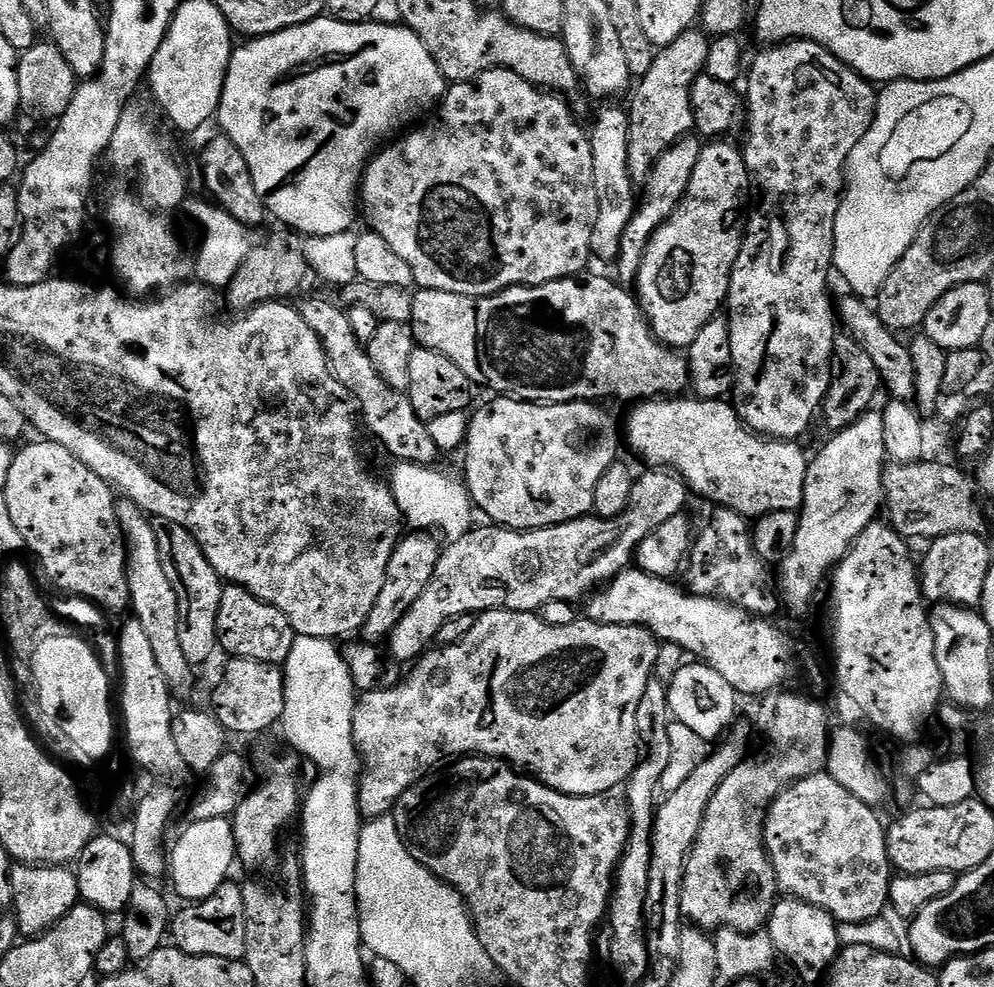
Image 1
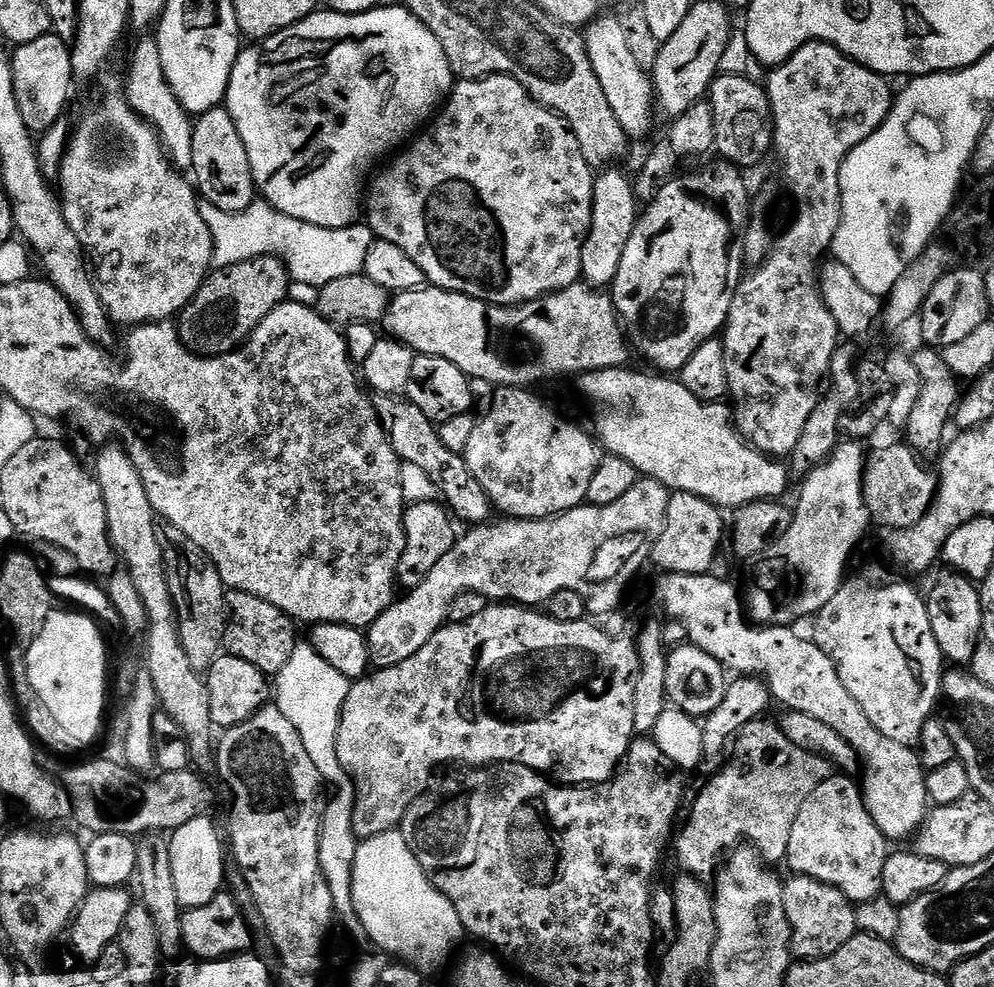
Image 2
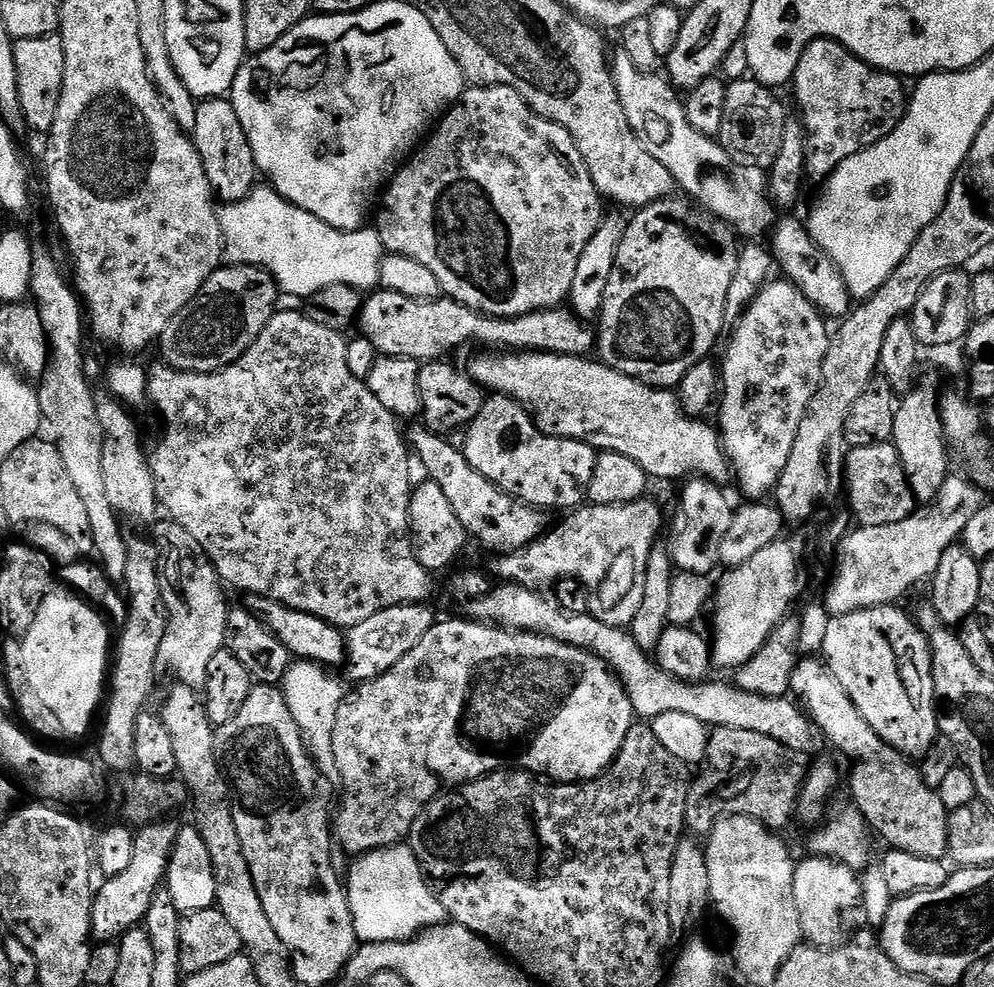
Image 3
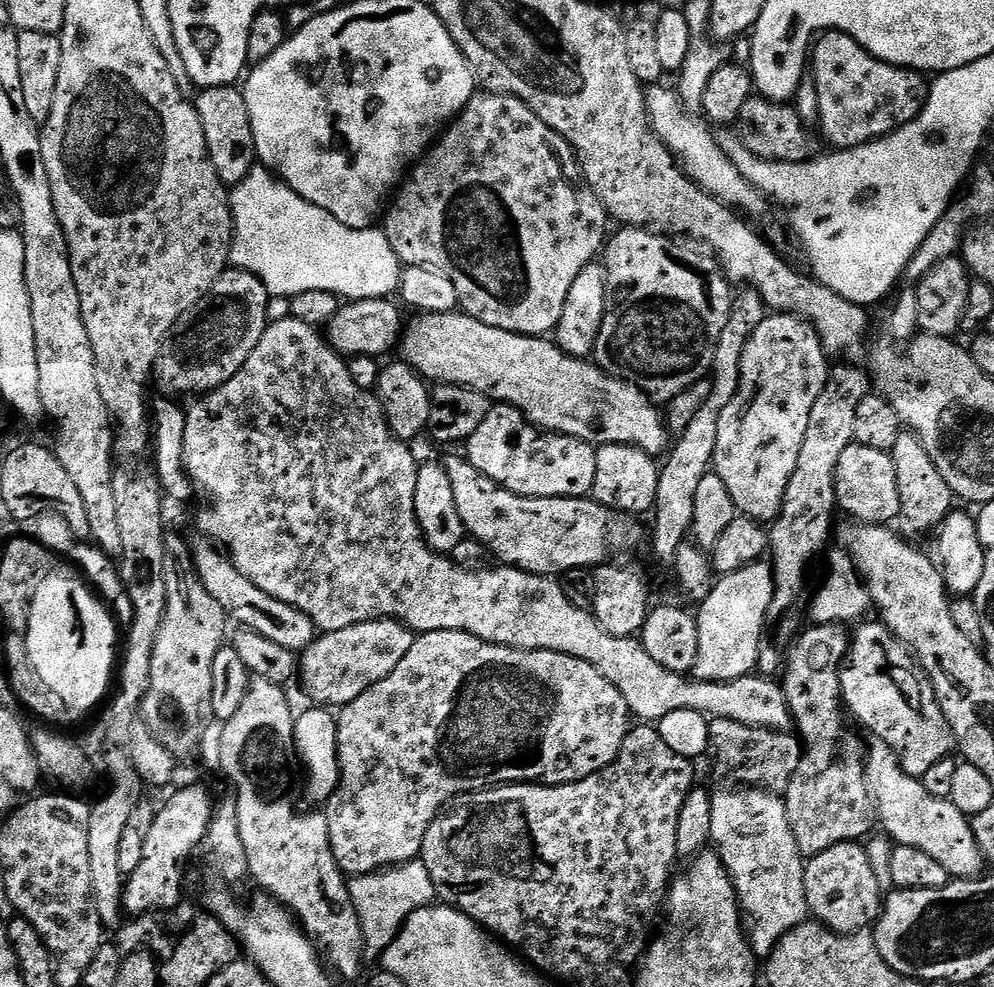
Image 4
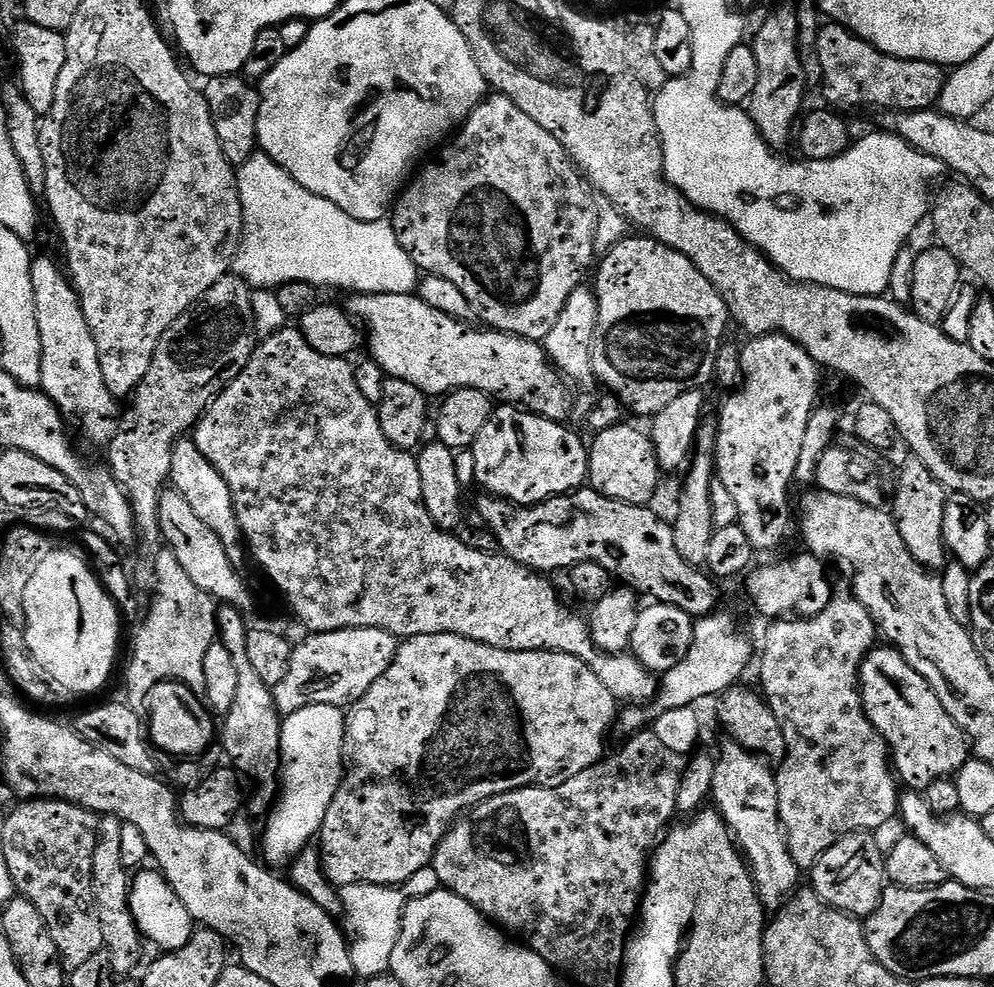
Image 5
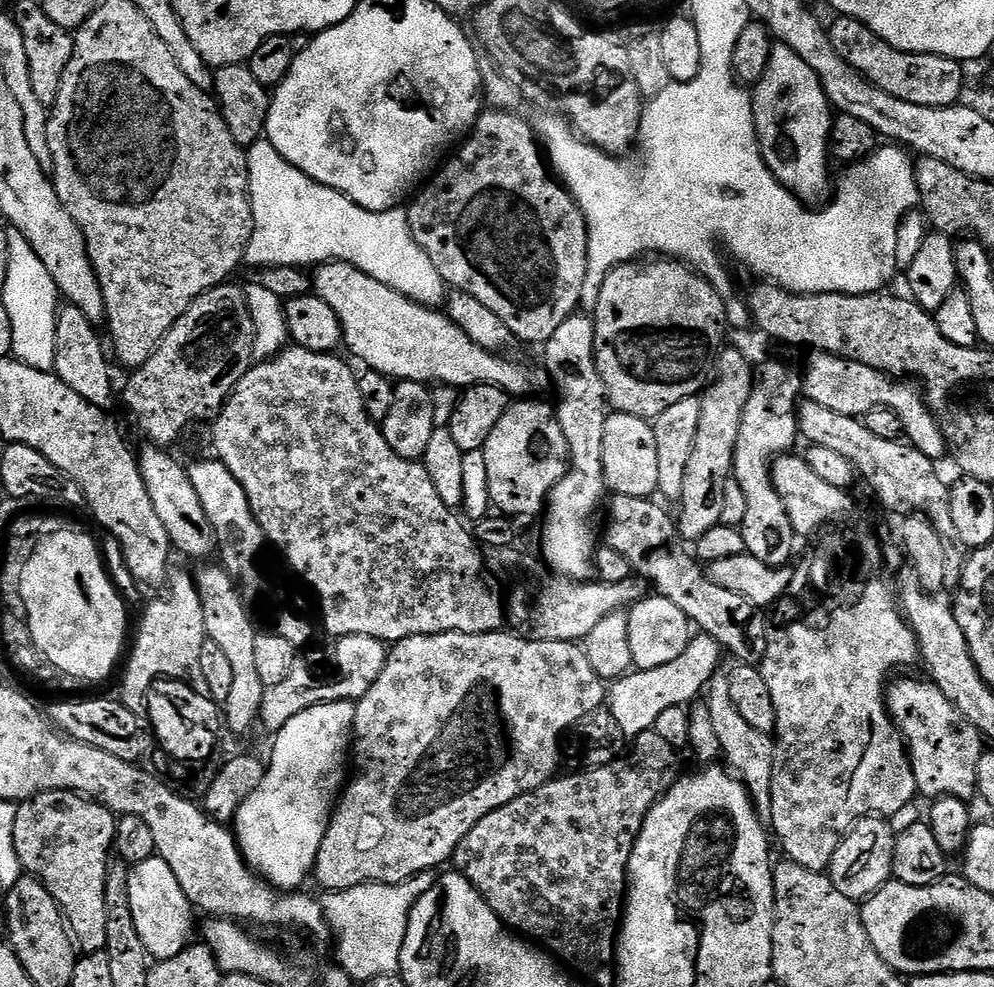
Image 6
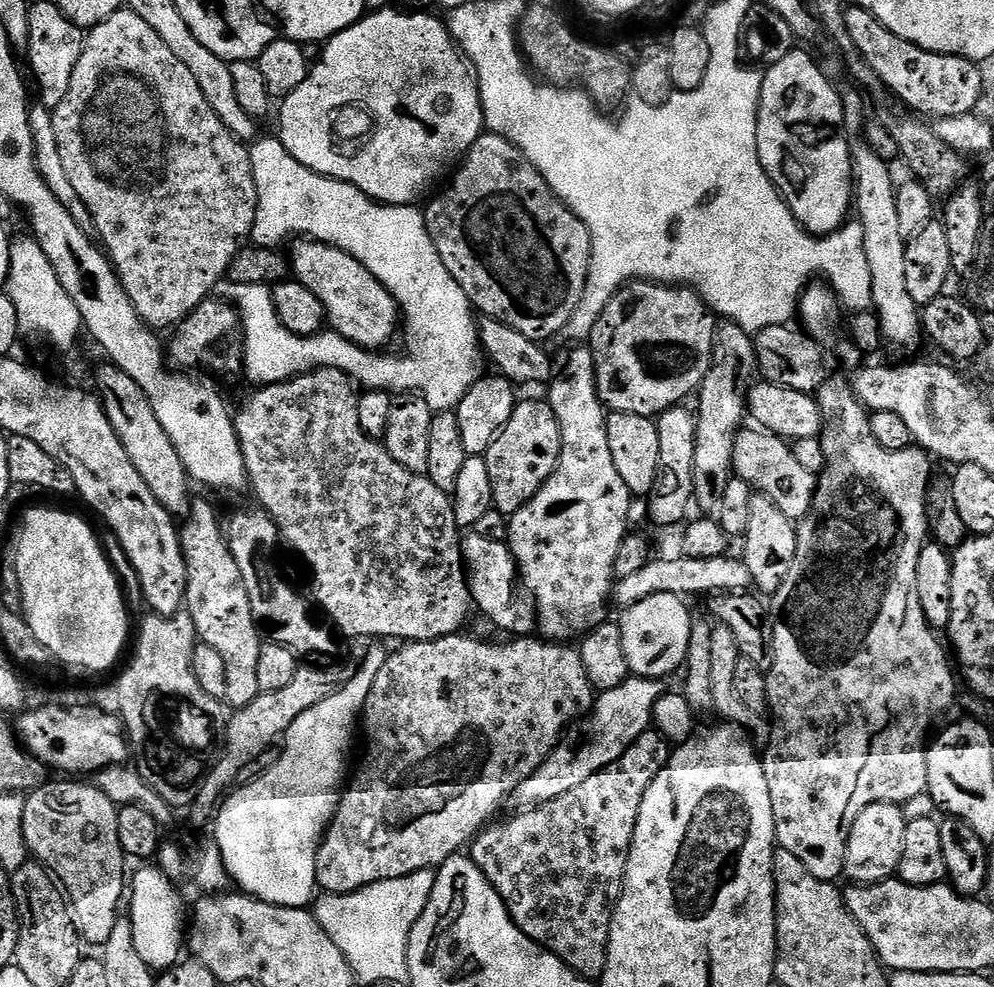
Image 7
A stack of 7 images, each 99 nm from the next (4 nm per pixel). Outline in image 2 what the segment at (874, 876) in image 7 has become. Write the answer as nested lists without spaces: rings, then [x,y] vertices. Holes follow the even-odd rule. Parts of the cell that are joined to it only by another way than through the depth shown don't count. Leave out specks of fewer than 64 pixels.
[[[793,875],[791,879],[784,886],[784,905],[786,918],[792,927],[792,955],[797,961],[826,958],[857,935],[857,909],[851,900],[846,899],[834,886],[809,876]]]

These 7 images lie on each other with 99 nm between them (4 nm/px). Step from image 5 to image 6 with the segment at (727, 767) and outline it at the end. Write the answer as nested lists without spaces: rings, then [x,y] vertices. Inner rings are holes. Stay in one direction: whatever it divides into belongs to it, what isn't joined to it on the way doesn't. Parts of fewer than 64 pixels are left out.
[[[717,670],[712,675],[712,681],[708,683],[706,689],[706,703],[723,759],[725,761],[728,759],[727,767],[748,787],[748,793],[752,795],[752,803],[755,804],[756,811],[761,814],[771,813],[774,762],[776,761],[775,739],[767,732],[754,730],[742,718],[742,714],[738,714],[734,702],[730,702],[730,678],[727,671]]]

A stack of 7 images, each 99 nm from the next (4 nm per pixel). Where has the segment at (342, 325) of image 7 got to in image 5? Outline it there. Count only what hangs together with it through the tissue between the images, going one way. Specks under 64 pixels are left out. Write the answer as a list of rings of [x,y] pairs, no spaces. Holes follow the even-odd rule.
[[[362,292],[347,298],[347,311],[362,322],[366,329],[366,348],[372,351],[369,352],[371,359],[382,366],[385,377],[410,382],[410,386],[418,386],[418,390],[432,398],[443,397],[456,388],[473,388],[482,390],[497,401],[536,412],[548,420],[564,422],[571,414],[572,396],[568,393],[569,385],[550,363],[547,352],[537,341],[523,340],[521,336],[511,336],[509,332],[485,330],[480,326],[471,328],[471,323],[455,320],[442,314],[442,310],[434,310],[434,306],[426,306],[426,302],[416,294]]]

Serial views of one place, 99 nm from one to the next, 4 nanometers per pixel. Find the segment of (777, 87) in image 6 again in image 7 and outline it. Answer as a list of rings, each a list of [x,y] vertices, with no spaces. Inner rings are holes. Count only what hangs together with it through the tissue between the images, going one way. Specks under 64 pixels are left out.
[[[799,48],[771,67],[763,73],[760,108],[754,114],[758,158],[797,222],[813,236],[828,236],[844,227],[854,204],[852,149],[844,126],[843,97],[813,58]]]

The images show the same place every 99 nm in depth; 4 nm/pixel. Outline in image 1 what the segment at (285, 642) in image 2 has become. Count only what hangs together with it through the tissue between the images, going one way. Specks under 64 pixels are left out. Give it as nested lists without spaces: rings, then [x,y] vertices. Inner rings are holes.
[[[228,584],[222,590],[222,602],[218,610],[218,626],[216,627],[216,642],[221,649],[224,648],[229,653],[229,657],[238,660],[257,660],[277,666],[283,665],[288,659],[290,650],[296,641],[296,631],[290,626],[286,614],[266,602],[262,602],[254,594],[250,594],[245,588],[240,588],[236,584]]]

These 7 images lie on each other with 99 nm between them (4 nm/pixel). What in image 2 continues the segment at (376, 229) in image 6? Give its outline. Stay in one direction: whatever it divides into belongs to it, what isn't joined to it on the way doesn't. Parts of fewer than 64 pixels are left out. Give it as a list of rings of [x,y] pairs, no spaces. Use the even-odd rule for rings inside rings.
[[[256,200],[247,210],[236,214],[219,210],[207,201],[202,207],[214,242],[215,269],[229,268],[256,257],[274,256],[283,261],[295,283],[319,288],[337,278],[359,275],[364,269],[366,254],[376,241],[375,232],[366,224],[346,228],[314,226],[274,210],[263,200]]]

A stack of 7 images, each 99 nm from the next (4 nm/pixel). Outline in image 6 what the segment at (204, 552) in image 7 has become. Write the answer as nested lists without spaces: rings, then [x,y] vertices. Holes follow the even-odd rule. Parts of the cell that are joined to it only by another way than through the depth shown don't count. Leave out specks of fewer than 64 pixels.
[[[204,568],[195,573],[196,589],[202,604],[204,634],[213,640],[226,654],[230,667],[234,669],[234,679],[230,685],[230,694],[222,705],[222,720],[232,732],[248,732],[257,727],[260,718],[260,707],[264,697],[262,677],[258,675],[258,661],[254,658],[254,638],[258,631],[257,625],[248,621],[249,609],[242,599],[237,581],[223,568]]]

